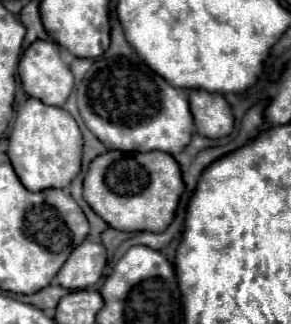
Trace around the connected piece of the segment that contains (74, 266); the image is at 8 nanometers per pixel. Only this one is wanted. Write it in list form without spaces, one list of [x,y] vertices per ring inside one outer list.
[[[84,241],[80,243],[80,247],[76,247],[76,251],[72,251],[64,267],[58,271],[56,281],[60,283],[60,287],[68,291],[88,289],[102,277],[104,267],[106,267],[104,245]]]

